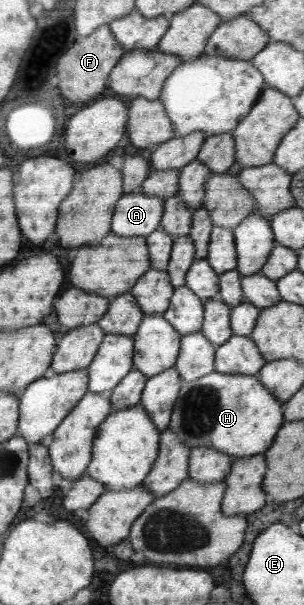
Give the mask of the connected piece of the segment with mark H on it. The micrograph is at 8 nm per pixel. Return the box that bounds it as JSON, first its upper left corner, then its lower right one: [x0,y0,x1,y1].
[168,371,285,460]

